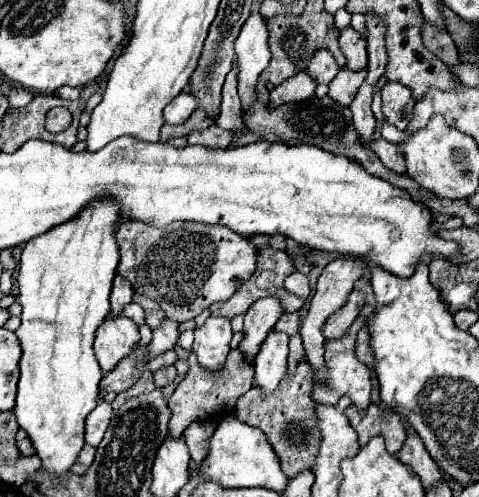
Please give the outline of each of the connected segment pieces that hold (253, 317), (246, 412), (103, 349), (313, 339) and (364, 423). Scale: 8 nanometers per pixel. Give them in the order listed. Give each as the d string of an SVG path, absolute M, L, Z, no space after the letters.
M269 296L253 302L253 306L245 314L245 326L243 326L245 338L239 344L239 348L247 358L253 358L259 352L259 346L275 326L277 318L281 318L281 314L283 306L279 304L279 298Z
M299 364L295 376L291 378L285 376L283 382L279 384L279 390L275 390L275 394L269 394L267 398L263 398L263 394L259 394L259 390L255 390L253 386L247 394L239 398L235 406L235 416L241 422L263 430L287 478L295 478L305 470L313 470L319 444L321 444L321 432L315 426L315 420L317 420L315 402L309 396L309 388L311 388L311 370L307 364Z
M117 316L101 322L95 334L95 354L101 370L113 370L117 362L131 352L135 342L139 342L139 330L131 318Z
M337 256L333 262L329 262L325 266L325 270L321 272L319 280L317 280L317 292L311 300L311 308L301 324L301 338L303 338L303 346L305 346L305 356L313 366L323 366L323 334L321 334L321 326L325 322L325 318L329 318L339 306L343 306L343 302L347 300L347 294L353 290L353 284L363 276L365 268L369 264L365 262L365 258L359 256Z
M371 404L367 408L365 418L363 418L355 410L355 406L349 406L347 408L347 418L349 418L349 424L357 432L361 446L365 446L375 436L383 436L385 444L387 444L387 452L397 454L407 440L407 430L405 430L401 418L389 408Z

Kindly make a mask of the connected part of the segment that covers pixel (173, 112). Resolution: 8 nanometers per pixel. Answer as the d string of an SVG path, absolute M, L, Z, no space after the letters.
M181 92L175 100L171 100L167 104L167 108L163 110L163 116L165 116L165 122L167 124L183 124L195 110L195 98L191 98L191 94L187 92Z

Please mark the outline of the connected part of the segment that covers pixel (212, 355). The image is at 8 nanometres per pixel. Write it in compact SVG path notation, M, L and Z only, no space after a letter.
M219 316L207 318L207 322L201 328L195 328L195 338L197 342L193 342L193 352L197 348L199 366L211 372L221 370L231 350L229 342L233 338L229 320Z

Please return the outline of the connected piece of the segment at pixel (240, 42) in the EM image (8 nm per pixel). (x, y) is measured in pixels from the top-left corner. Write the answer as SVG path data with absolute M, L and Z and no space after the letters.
M253 12L247 18L239 38L235 40L235 54L235 62L239 64L239 98L245 114L253 106L253 102L257 102L257 78L271 60L267 46L267 28L261 14Z

